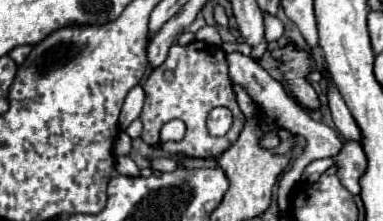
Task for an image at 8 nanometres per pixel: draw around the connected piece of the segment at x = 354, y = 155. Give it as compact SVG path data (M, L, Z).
M345 142L343 150L335 156L335 164L339 166L337 176L341 180L341 184L353 194L359 196L361 194L361 186L359 186L359 178L365 174L367 170L367 156L363 154L363 148L359 142Z

